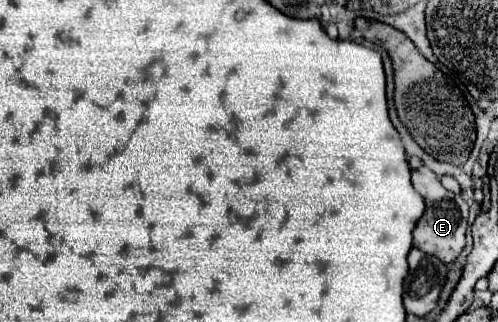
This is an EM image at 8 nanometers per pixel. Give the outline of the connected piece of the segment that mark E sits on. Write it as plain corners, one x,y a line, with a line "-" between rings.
425,166
411,172
411,184
425,198
425,212
413,230
413,246
425,254
439,258
445,264
453,262
459,256
459,252
465,248
465,228
467,228
467,212
469,212
467,204
463,202
461,196
447,192
441,186
439,178

